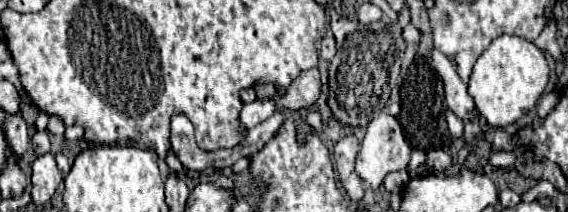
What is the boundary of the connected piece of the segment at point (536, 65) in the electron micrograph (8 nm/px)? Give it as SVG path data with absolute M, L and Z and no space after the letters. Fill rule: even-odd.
M502 35L494 39L474 63L468 81L468 93L486 123L504 129L508 125L518 123L528 111L536 107L542 91L546 89L548 71L550 69L544 59L544 53L534 43L512 35Z

